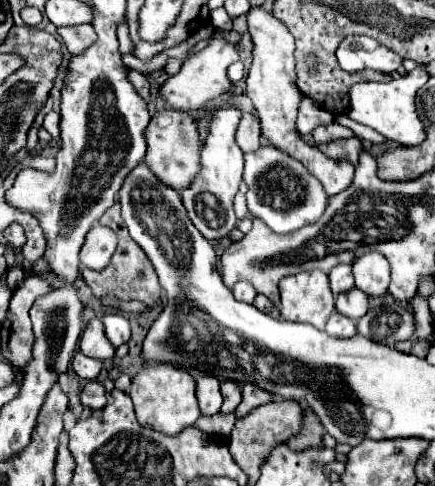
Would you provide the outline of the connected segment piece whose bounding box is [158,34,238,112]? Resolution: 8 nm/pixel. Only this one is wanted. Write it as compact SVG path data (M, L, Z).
M218 34L212 38L212 42L198 54L190 56L180 72L172 78L168 78L162 86L160 86L160 96L166 100L166 104L174 110L182 110L182 112L192 112L192 110L200 110L204 108L210 100L230 92L232 88L232 80L228 78L228 66L232 62L238 60L238 52L234 48L234 44L222 40Z

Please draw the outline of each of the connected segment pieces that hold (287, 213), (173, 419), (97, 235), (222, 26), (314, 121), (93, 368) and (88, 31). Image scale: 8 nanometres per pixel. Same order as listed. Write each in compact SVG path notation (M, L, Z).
M260 146L256 152L244 154L244 160L244 180L250 186L246 198L252 216L264 220L276 234L292 234L320 220L328 206L328 194L302 162L274 146Z
M152 364L152 366L142 366L136 372L128 388L128 394L134 402L138 422L144 422L144 426L152 426L154 430L160 430L164 434L178 434L184 428L192 426L200 416L194 390L196 382L186 370L174 368L170 364Z
M96 224L86 234L84 246L80 250L80 262L86 268L102 270L110 262L114 250L116 250L116 234L112 230L108 230L106 226Z
M224 7L210 11L210 23L215 29L231 31L233 28L232 19L229 17Z
M304 98L298 110L298 118L296 118L296 130L298 134L310 134L314 126L318 124L326 125L333 122L334 115L324 108L314 104L310 98Z
M78 352L78 354L74 356L74 360L72 360L72 370L74 370L80 378L84 378L84 380L94 380L94 378L98 378L100 368L102 368L102 362L100 362L100 360L88 358L88 356L80 354L80 352Z
M78 24L78 26L60 26L58 34L62 36L68 52L80 54L96 40L96 34L90 24Z

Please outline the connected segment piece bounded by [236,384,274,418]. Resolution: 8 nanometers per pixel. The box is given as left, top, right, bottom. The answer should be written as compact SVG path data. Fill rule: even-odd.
M246 384L246 386L244 386L244 392L242 392L242 402L240 402L240 406L236 408L236 416L240 418L240 416L248 414L250 410L254 410L254 408L258 408L258 406L262 406L262 404L272 402L272 398L274 398L274 396L272 396L270 392L262 390L262 388L254 386L254 384Z

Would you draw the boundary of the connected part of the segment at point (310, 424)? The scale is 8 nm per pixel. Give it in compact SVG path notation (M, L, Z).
M304 408L304 418L302 418L302 428L298 434L294 434L288 442L290 450L308 450L308 448L316 448L316 450L324 450L324 426L320 424L320 420L316 418L316 414L310 408Z

